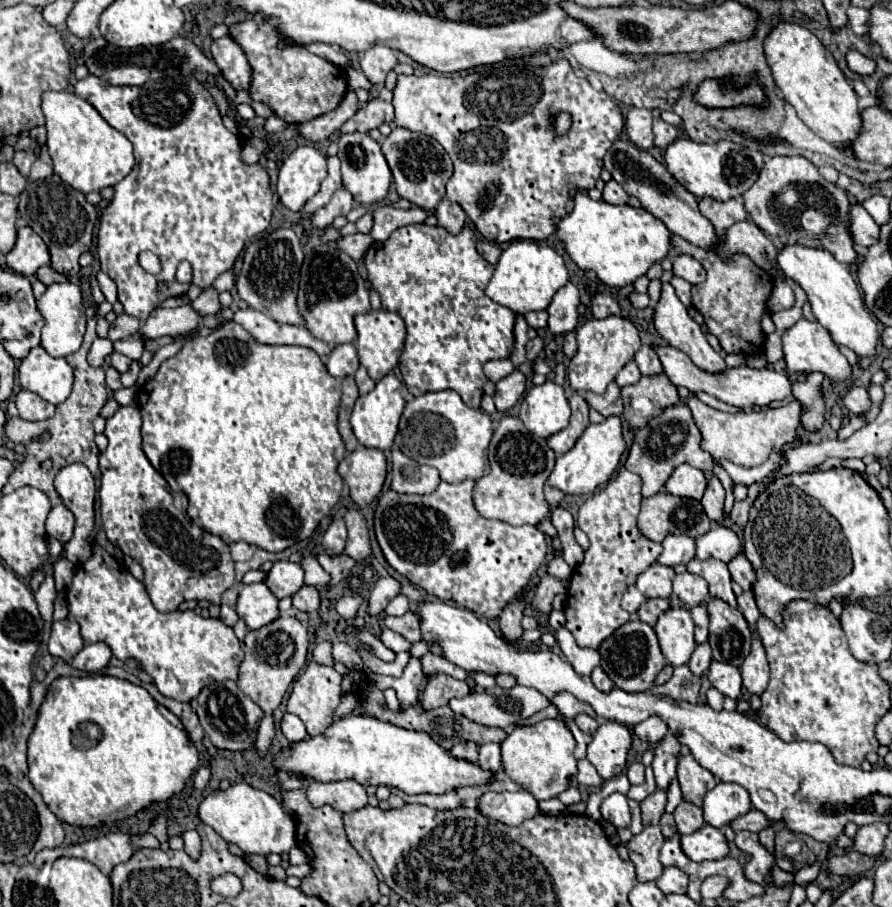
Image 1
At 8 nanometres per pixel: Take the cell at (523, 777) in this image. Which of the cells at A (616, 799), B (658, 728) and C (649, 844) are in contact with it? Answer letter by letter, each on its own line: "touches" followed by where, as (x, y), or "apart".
A: apart
B: apart
C: apart

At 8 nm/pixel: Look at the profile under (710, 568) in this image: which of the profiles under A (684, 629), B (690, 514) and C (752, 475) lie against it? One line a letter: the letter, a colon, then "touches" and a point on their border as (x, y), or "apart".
A: apart
B: apart
C: apart

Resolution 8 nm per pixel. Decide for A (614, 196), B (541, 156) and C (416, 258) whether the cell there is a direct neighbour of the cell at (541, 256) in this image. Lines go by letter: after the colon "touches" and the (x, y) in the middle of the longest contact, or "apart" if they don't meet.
A: apart
B: touches (526, 239)
C: touches (492, 299)

